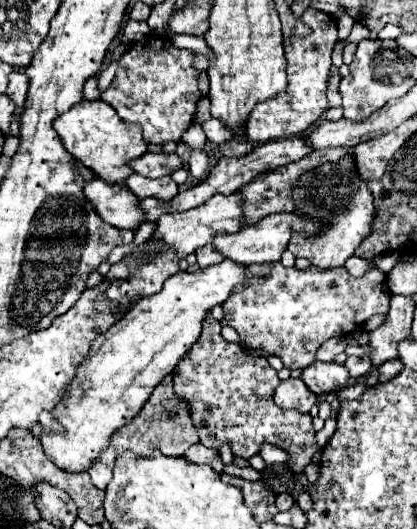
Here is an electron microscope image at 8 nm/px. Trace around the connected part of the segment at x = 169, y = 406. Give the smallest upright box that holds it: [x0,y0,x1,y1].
[89,374,199,488]

